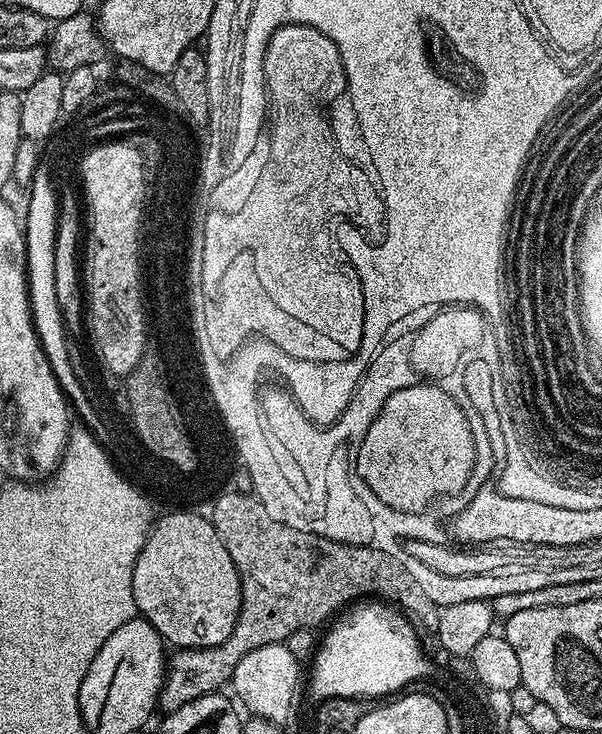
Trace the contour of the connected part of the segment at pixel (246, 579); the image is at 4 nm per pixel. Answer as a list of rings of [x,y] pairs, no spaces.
[[[224,490],[212,504],[210,519],[216,527],[218,538],[222,538],[222,546],[230,550],[230,559],[238,570],[238,578],[242,586],[242,602],[238,622],[226,638],[218,646],[209,648],[181,648],[171,653],[164,673],[164,685],[160,691],[158,705],[161,713],[167,714],[178,710],[178,706],[186,706],[186,702],[194,702],[194,698],[202,698],[211,692],[218,692],[229,683],[242,658],[250,654],[250,650],[258,650],[258,646],[282,644],[287,641],[294,630],[310,628],[319,629],[323,620],[331,621],[336,611],[347,609],[353,602],[361,598],[375,598],[387,602],[403,612],[408,623],[420,633],[425,641],[436,640],[436,627],[440,617],[440,609],[430,597],[418,586],[418,581],[401,566],[399,559],[391,551],[382,548],[367,548],[334,542],[330,538],[322,538],[318,534],[310,534],[302,530],[294,530],[282,522],[274,522],[268,516],[268,509],[264,503],[257,500],[255,495],[239,490]]]

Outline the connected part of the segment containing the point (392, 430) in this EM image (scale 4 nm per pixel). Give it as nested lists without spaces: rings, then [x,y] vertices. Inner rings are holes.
[[[405,383],[371,427],[356,474],[364,487],[380,492],[388,504],[396,504],[396,508],[420,508],[432,492],[460,488],[464,476],[468,476],[471,461],[472,436],[464,428],[464,416],[452,408],[452,400],[431,388],[412,388]],[[416,392],[424,392],[424,408],[432,416],[408,416],[412,404],[416,404]],[[408,436],[420,436],[420,440],[407,440]]]

